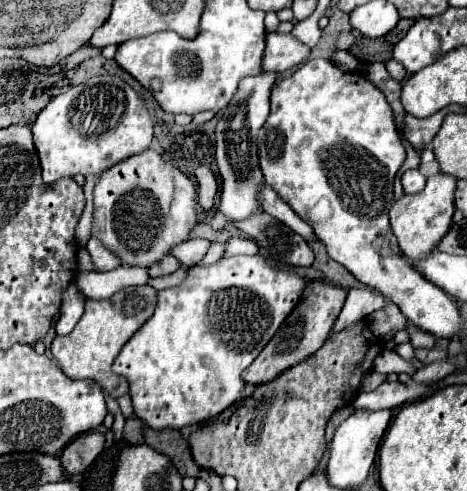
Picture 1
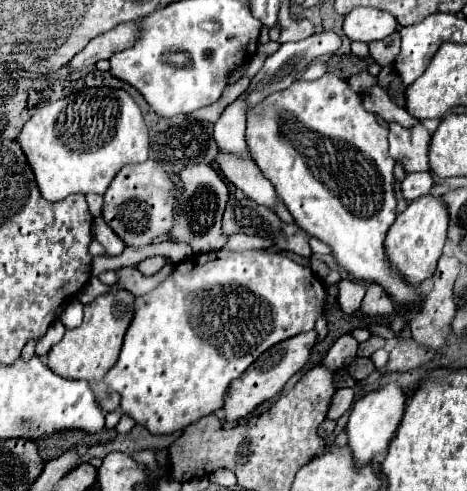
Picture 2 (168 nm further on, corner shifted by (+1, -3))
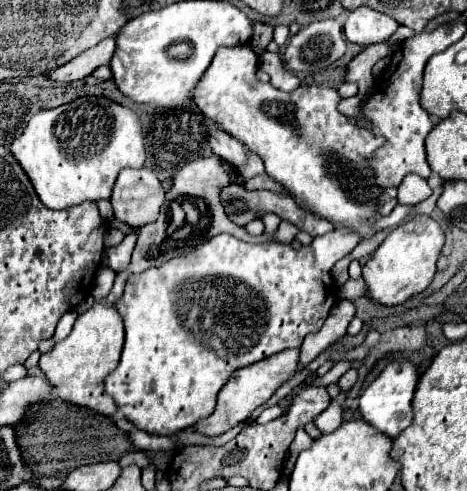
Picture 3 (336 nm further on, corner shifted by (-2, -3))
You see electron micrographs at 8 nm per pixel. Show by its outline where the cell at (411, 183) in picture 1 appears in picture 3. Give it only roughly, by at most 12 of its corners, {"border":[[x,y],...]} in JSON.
{"border":[[418,175],[404,177],[398,187],[398,203],[416,205],[432,187]]}

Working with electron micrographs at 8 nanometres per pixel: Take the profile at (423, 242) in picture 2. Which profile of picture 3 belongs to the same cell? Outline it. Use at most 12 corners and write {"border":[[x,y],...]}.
{"border":[[398,225],[364,265],[368,297],[400,305],[436,275],[446,235]]}

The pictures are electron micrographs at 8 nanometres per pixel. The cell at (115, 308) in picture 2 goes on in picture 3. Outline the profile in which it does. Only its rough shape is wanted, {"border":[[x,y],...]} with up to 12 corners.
{"border":[[96,301],[40,357],[64,401],[112,417],[124,325]]}

